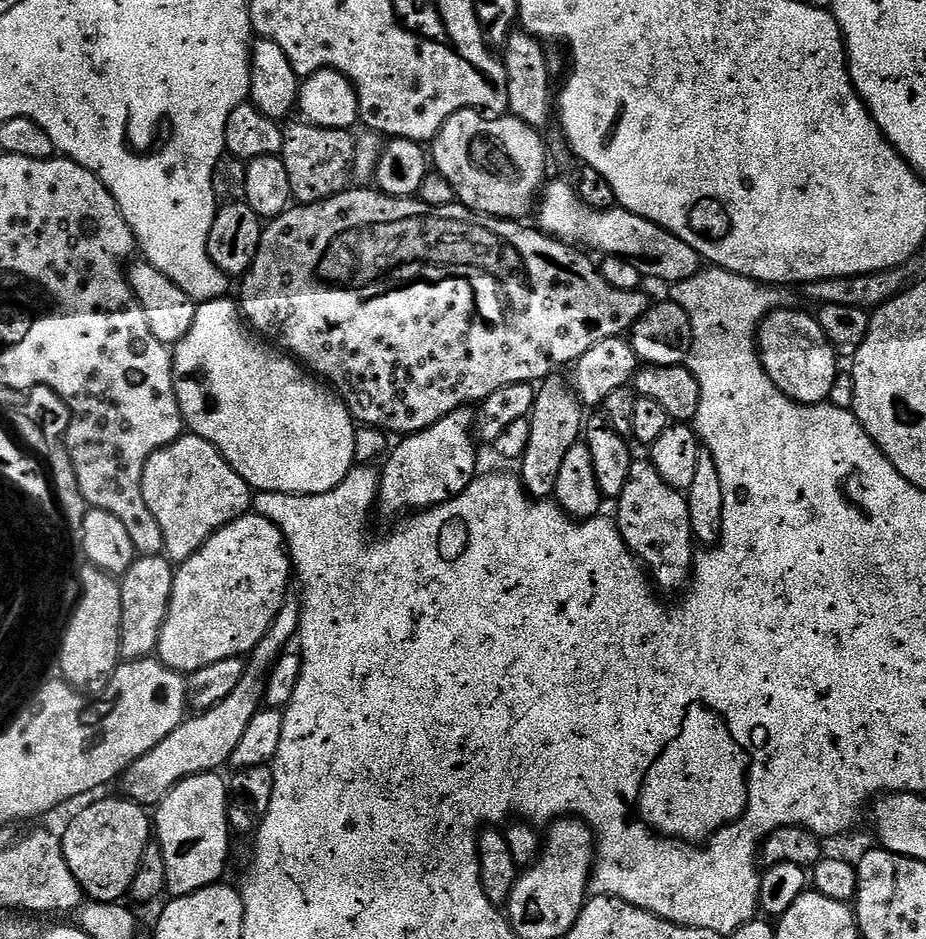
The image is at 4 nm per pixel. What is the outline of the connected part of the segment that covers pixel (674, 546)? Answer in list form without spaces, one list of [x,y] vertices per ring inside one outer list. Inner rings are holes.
[[[644,458],[630,466],[630,478],[626,478],[626,486],[622,486],[622,494],[615,504],[614,519],[622,538],[633,556],[646,565],[655,587],[661,593],[683,593],[692,579],[694,563],[694,537],[687,495],[679,488],[671,488],[662,474],[658,474],[651,459]]]

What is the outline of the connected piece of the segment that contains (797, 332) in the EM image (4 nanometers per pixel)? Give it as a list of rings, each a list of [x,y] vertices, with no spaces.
[[[796,306],[778,308],[760,323],[758,333],[760,361],[770,382],[778,386],[781,394],[798,401],[799,404],[822,404],[829,399],[831,394],[831,387],[838,373],[838,367],[836,367],[838,357],[834,346],[826,338],[826,334],[822,334],[822,326],[816,321],[815,315],[811,311],[799,312],[798,308]]]

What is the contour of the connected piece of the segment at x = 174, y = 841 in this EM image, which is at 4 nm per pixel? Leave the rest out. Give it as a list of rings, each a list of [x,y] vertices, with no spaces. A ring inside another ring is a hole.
[[[203,772],[197,776],[186,778],[166,794],[166,798],[154,812],[154,836],[160,844],[158,851],[164,856],[166,866],[167,891],[172,896],[194,894],[194,890],[202,890],[206,886],[217,883],[228,864],[228,786],[225,777],[216,772]]]

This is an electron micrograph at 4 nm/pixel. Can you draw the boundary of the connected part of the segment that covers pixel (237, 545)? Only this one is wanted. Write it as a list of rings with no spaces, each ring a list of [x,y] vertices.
[[[249,514],[222,526],[186,563],[175,569],[166,622],[156,647],[158,659],[168,668],[189,674],[231,656],[247,657],[270,630],[278,610],[289,595],[288,579],[294,576],[292,557],[282,530],[265,516]]]

